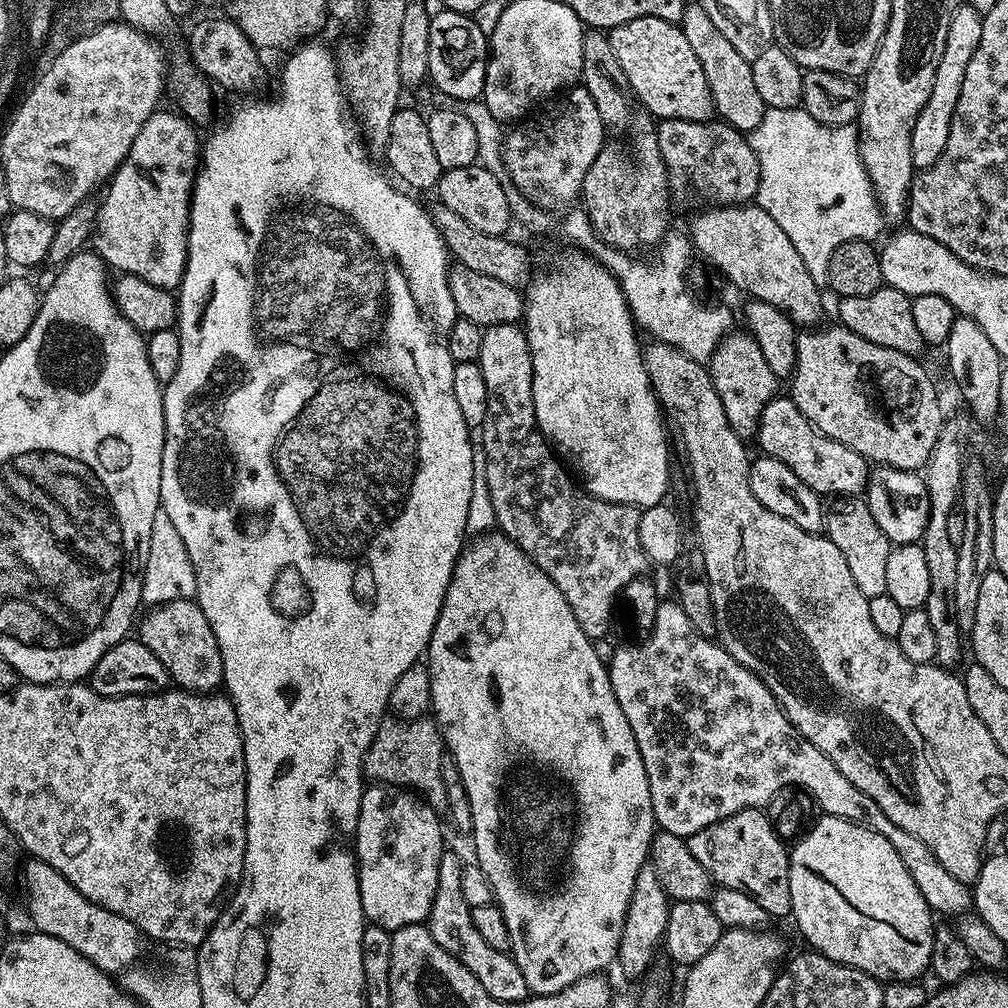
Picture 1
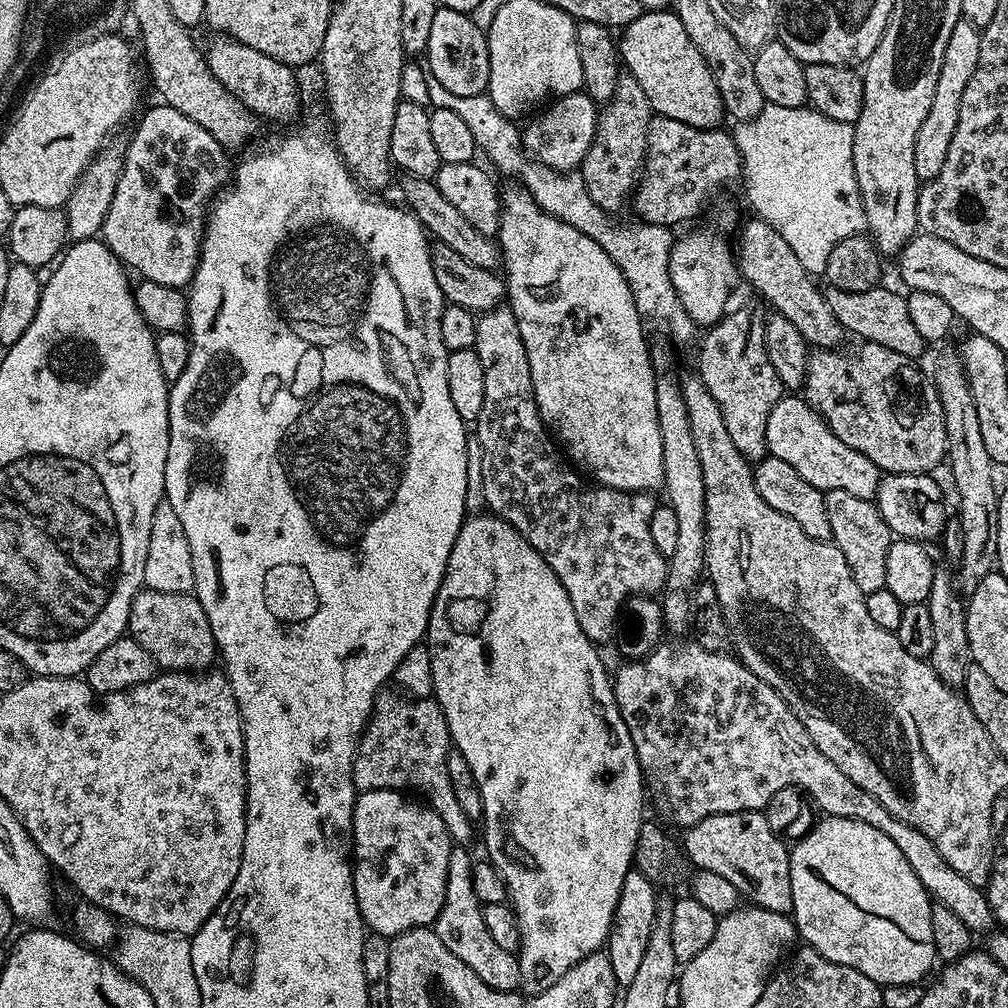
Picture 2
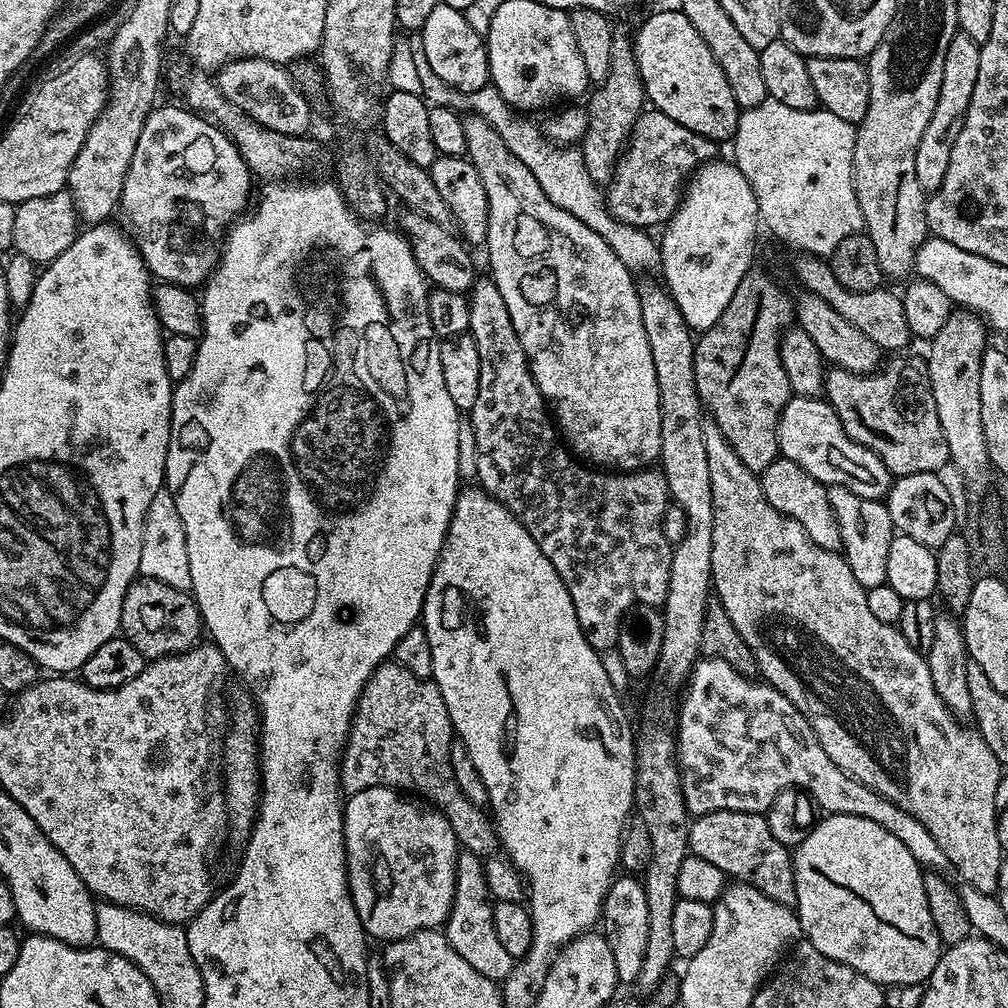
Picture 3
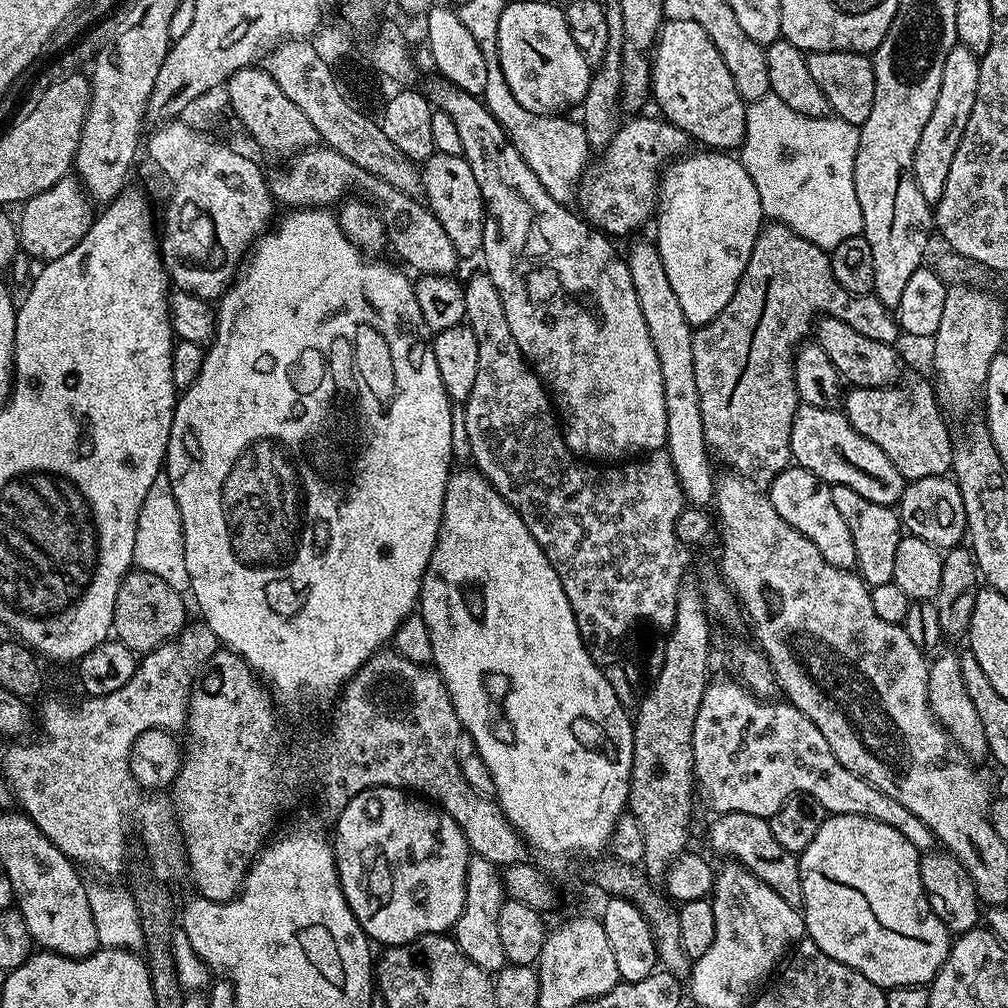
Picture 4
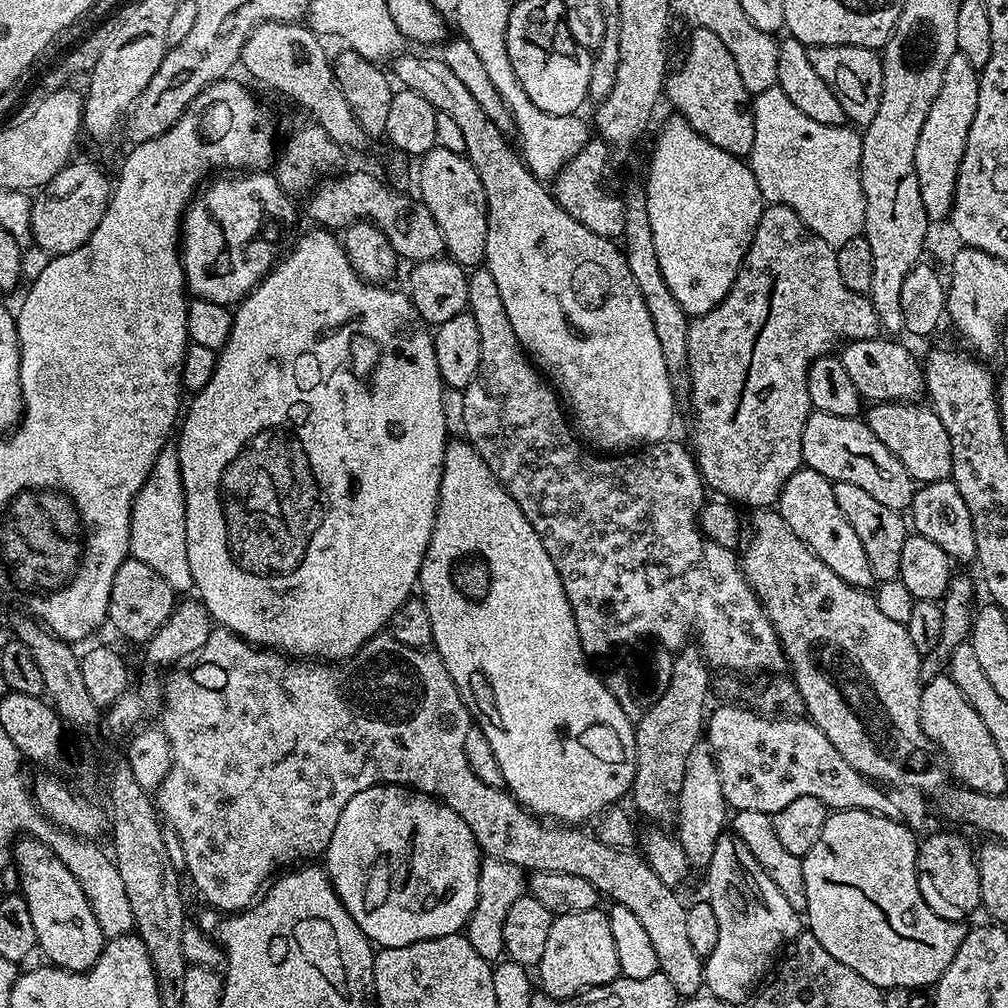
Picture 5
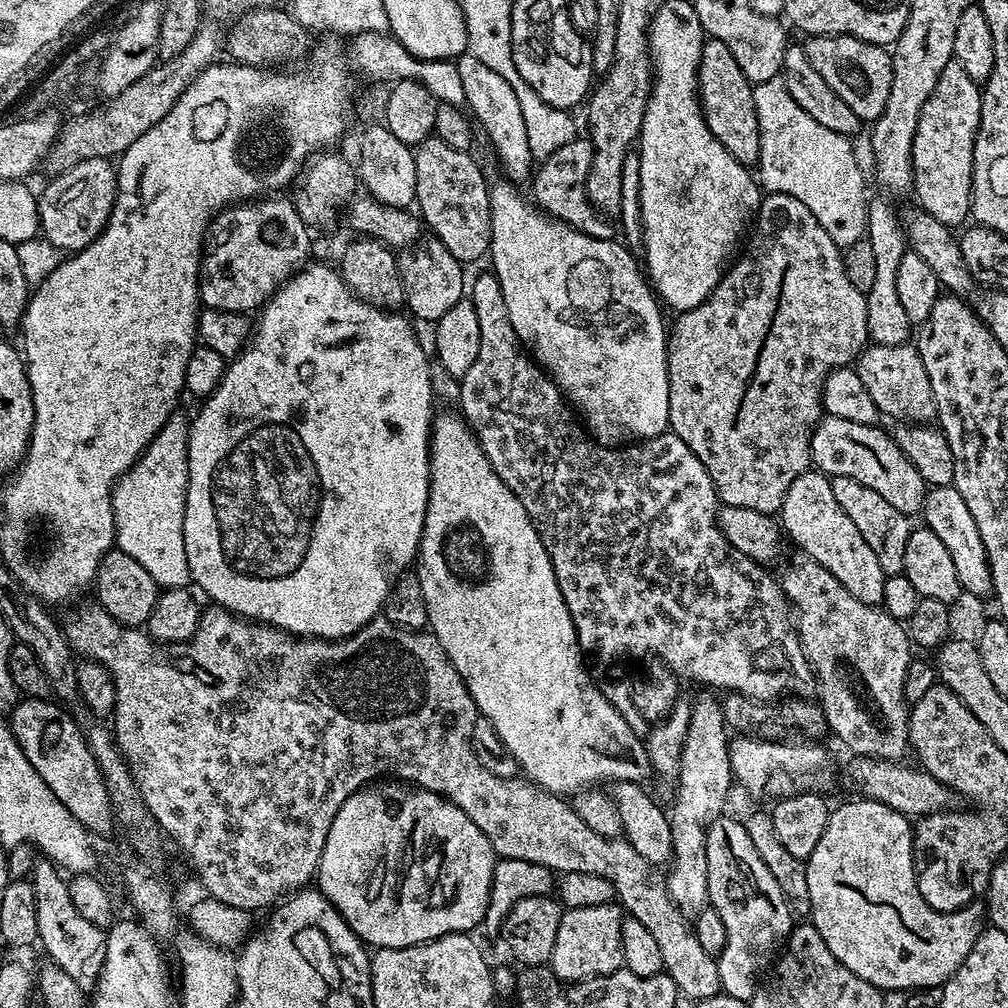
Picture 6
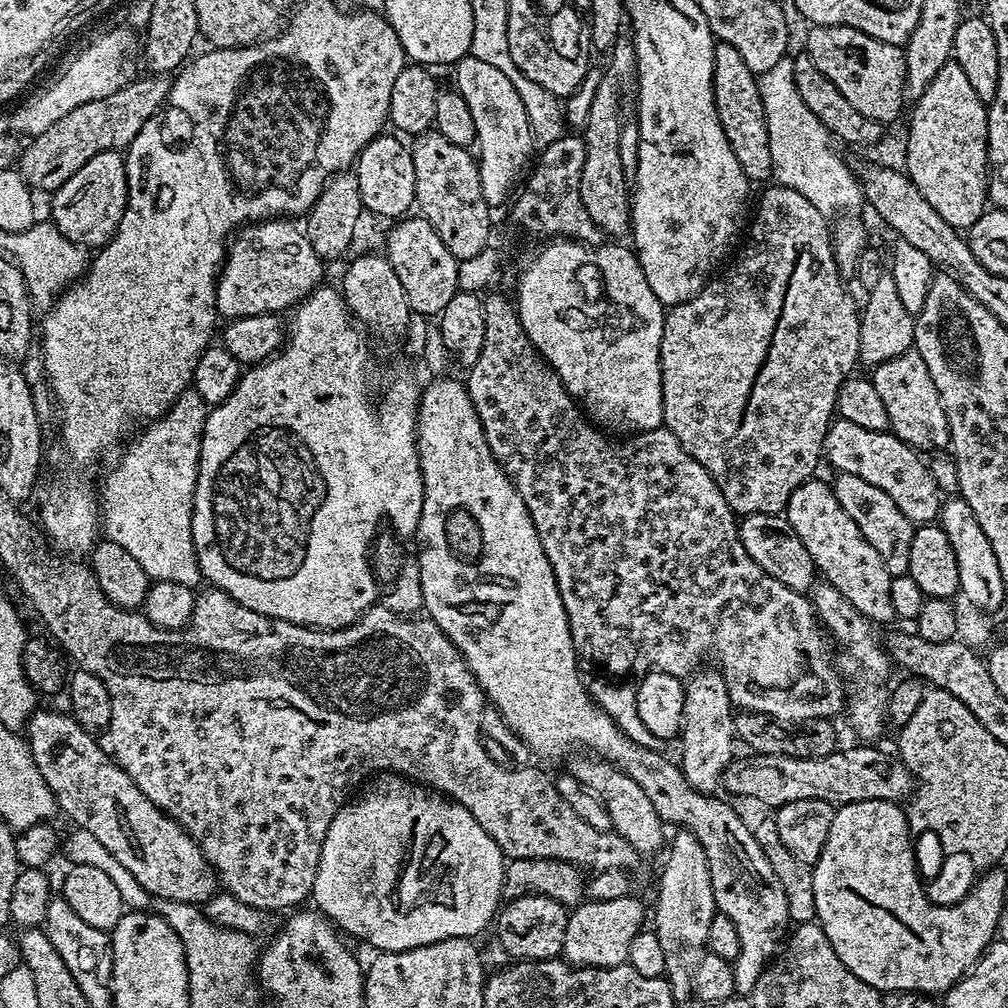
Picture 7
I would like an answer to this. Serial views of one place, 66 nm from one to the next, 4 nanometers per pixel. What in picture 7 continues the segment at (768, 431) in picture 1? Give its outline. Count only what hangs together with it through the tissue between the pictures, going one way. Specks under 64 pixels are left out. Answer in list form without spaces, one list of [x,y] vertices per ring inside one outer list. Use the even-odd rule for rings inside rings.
[[[833,419],[824,439],[823,459],[836,467],[837,473],[858,474],[865,482],[871,482],[890,494],[894,506],[912,520],[913,525],[933,523],[940,515],[942,493],[930,474],[927,463],[917,449],[903,444],[891,431],[875,432],[863,426],[854,426],[854,422]]]

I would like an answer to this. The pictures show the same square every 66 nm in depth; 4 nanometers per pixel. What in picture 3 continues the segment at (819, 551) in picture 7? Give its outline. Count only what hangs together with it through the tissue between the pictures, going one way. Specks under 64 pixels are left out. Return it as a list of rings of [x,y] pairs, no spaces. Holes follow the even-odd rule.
[[[777,458],[766,468],[764,472],[759,473],[762,494],[766,494],[766,502],[774,506],[782,515],[794,518],[822,550],[831,552],[841,551],[842,534],[838,530],[838,518],[834,518],[834,510],[830,506],[828,497],[828,488],[820,484],[813,476],[806,474],[798,462],[790,462],[783,458]]]

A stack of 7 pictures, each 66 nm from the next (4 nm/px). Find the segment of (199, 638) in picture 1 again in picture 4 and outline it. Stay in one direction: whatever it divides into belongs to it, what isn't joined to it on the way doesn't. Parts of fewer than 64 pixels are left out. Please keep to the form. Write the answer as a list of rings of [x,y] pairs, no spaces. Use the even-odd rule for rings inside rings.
[[[141,568],[129,570],[122,578],[122,586],[118,586],[118,598],[114,598],[112,632],[115,639],[121,640],[131,652],[137,654],[154,651],[167,640],[179,636],[189,623],[184,599],[181,593],[166,586],[158,574],[150,574]]]

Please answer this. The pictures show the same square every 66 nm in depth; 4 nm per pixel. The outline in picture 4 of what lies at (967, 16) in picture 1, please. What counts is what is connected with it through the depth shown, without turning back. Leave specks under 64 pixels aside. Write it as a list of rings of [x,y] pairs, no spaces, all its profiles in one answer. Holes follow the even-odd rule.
[[[957,42],[946,54],[946,66],[942,66],[942,86],[938,90],[938,102],[934,102],[934,110],[922,129],[922,138],[918,138],[918,150],[914,154],[914,174],[918,182],[918,190],[922,190],[922,198],[935,205],[944,196],[946,177],[950,175],[950,162],[954,162],[954,154],[958,151],[958,142],[962,142],[962,134],[966,134],[966,122],[970,122],[970,110],[974,110],[974,98],[978,94],[978,70],[980,57],[972,53],[964,44]]]

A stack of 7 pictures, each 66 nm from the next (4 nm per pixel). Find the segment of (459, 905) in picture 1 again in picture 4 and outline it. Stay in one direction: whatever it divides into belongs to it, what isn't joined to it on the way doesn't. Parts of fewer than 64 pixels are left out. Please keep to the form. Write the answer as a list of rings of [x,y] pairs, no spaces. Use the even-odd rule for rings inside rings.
[[[475,854],[469,855],[466,870],[466,902],[462,906],[462,914],[454,929],[454,939],[462,954],[466,954],[466,958],[470,958],[474,966],[489,974],[499,972],[506,964],[502,938],[498,938],[498,914],[502,914],[505,899],[501,869],[486,858]]]

